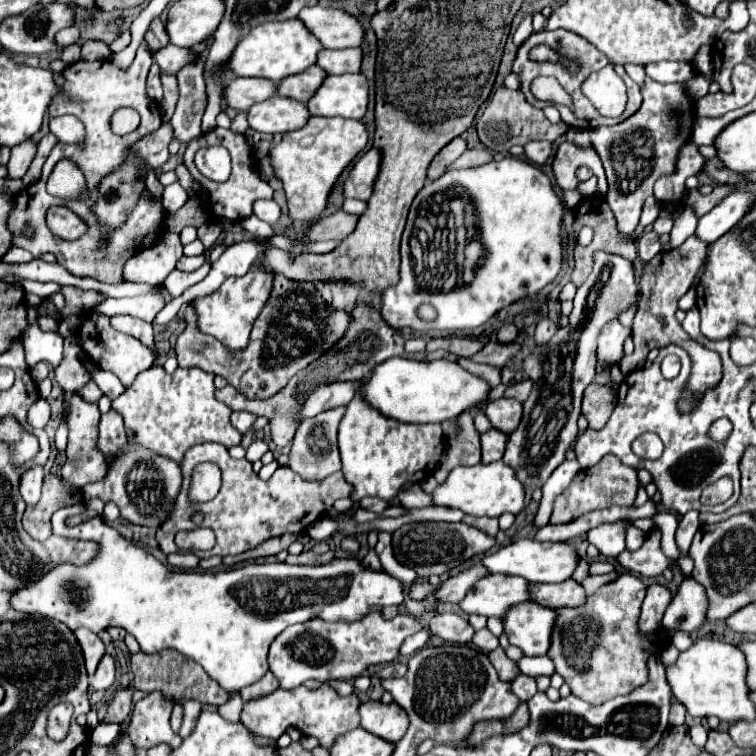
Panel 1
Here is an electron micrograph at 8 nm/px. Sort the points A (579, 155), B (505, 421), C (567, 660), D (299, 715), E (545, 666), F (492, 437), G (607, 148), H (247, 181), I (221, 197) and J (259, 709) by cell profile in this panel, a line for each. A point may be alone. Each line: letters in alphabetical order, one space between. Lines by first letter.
A
B
C
D J
E
F
G
H I

